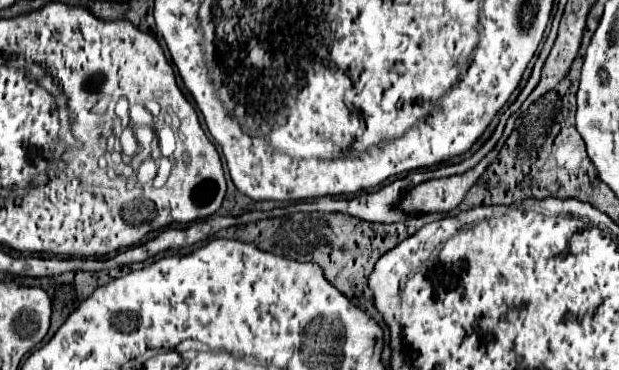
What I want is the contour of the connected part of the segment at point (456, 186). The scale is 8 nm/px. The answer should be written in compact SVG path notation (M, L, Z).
M498 142L498 146L466 174L418 184L418 188L414 188L410 196L402 198L402 210L406 212L450 212L464 200L466 192L476 184L482 172L498 158L500 146L504 144Z

